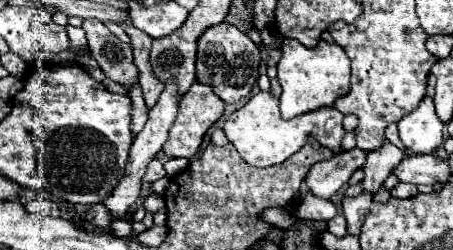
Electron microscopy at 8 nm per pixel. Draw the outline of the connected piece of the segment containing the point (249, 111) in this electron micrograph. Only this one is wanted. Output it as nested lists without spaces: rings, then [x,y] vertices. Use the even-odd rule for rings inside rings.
[[[259,91],[253,95],[243,107],[233,111],[227,121],[223,123],[223,133],[227,135],[229,143],[239,151],[245,163],[253,167],[271,167],[285,161],[289,155],[297,153],[305,141],[313,135],[321,145],[329,147],[333,153],[341,151],[343,131],[343,115],[335,107],[317,109],[293,119],[283,119],[279,115],[279,101],[267,91]]]

